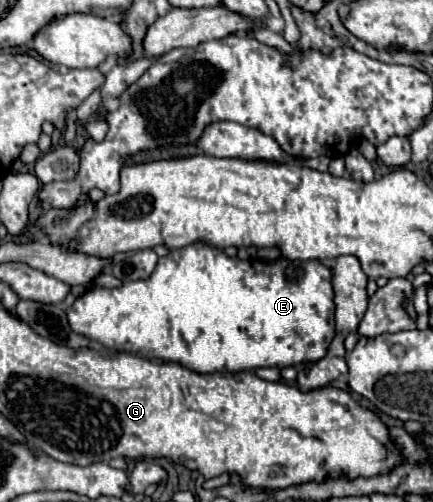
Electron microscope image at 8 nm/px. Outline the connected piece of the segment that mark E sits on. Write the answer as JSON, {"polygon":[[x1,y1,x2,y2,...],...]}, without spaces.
{"polygon":[[190,244,182,250,172,250,168,256,160,258,156,272,148,280,123,282,121,287,114,289,94,286,94,288,86,290,80,298,76,298,76,302,70,308,66,308,66,316,68,316,68,324,74,332,78,332,90,340,96,340,112,350,124,350,124,352,142,354,148,358,162,358,168,362,178,362,186,368,192,368,194,372,240,372,240,370,250,370,250,368,258,368,258,366,286,368,286,366,294,366,300,362,316,362,316,360,324,358,332,338,336,336,332,300,334,300,334,291,330,284,330,268,317,260,306,260,306,262,294,260,292,262,292,260,278,258,272,264,242,262,238,258,228,258,218,248,212,248,206,244]]}

